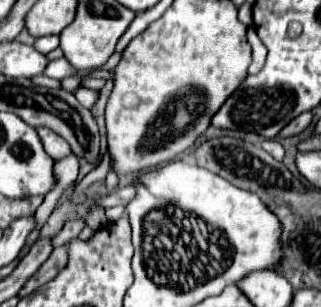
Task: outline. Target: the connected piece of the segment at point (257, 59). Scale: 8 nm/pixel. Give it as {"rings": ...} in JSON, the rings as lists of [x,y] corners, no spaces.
{"rings":[[[252,26],[248,28],[248,42],[250,42],[250,46],[252,46],[252,64],[250,64],[248,74],[256,74],[256,72],[260,72],[260,68],[264,66],[264,60],[266,60],[268,50],[264,48],[262,40],[258,38],[258,34],[256,34],[256,30],[254,30]]]}

